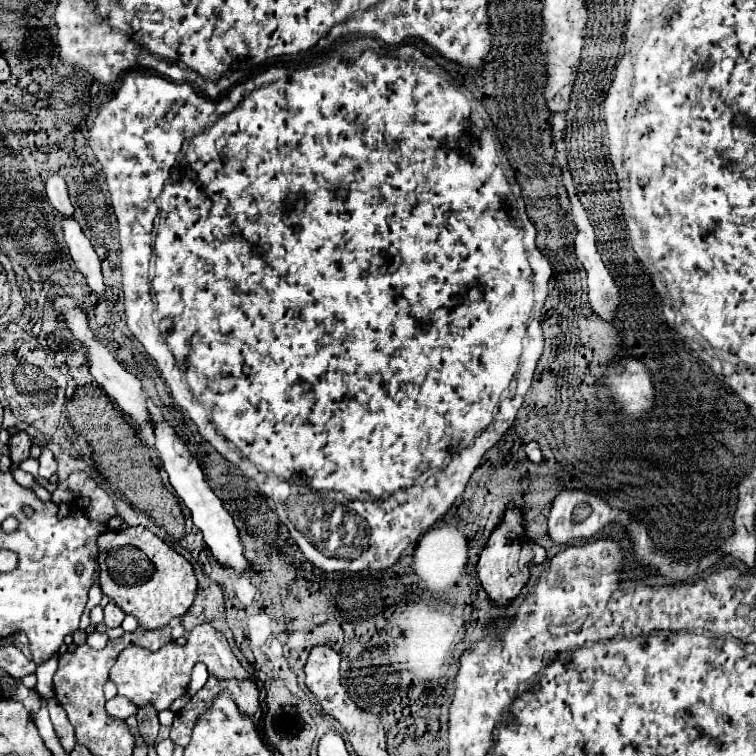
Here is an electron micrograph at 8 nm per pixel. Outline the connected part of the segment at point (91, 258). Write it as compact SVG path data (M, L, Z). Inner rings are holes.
M63 217L61 227L63 227L65 243L71 251L71 257L75 261L77 269L85 275L91 291L95 291L97 295L103 295L105 285L103 285L103 275L101 275L101 263L99 263L99 257L97 257L93 245L83 235L79 223L73 217Z

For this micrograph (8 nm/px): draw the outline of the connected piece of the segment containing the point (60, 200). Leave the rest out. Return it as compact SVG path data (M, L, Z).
M51 175L45 181L45 195L49 199L49 203L61 213L61 215L73 215L73 205L69 201L69 193L67 193L67 185L65 179L61 175Z

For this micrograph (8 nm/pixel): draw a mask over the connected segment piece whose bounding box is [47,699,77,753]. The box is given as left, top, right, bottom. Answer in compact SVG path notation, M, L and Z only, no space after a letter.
M49 699L49 701L47 701L47 709L49 709L49 717L51 717L51 721L53 721L55 733L57 733L59 741L61 741L63 749L65 749L67 753L73 751L73 747L77 745L77 741L75 741L75 731L73 731L73 727L71 727L71 723L69 723L63 707L61 707L55 699Z

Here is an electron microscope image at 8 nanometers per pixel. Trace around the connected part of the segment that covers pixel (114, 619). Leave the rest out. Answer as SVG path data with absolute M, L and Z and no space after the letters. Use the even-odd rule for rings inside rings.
M111 601L105 605L105 625L107 627L119 627L121 623L123 623L123 619L125 619L125 613L117 607L117 605L113 605Z

